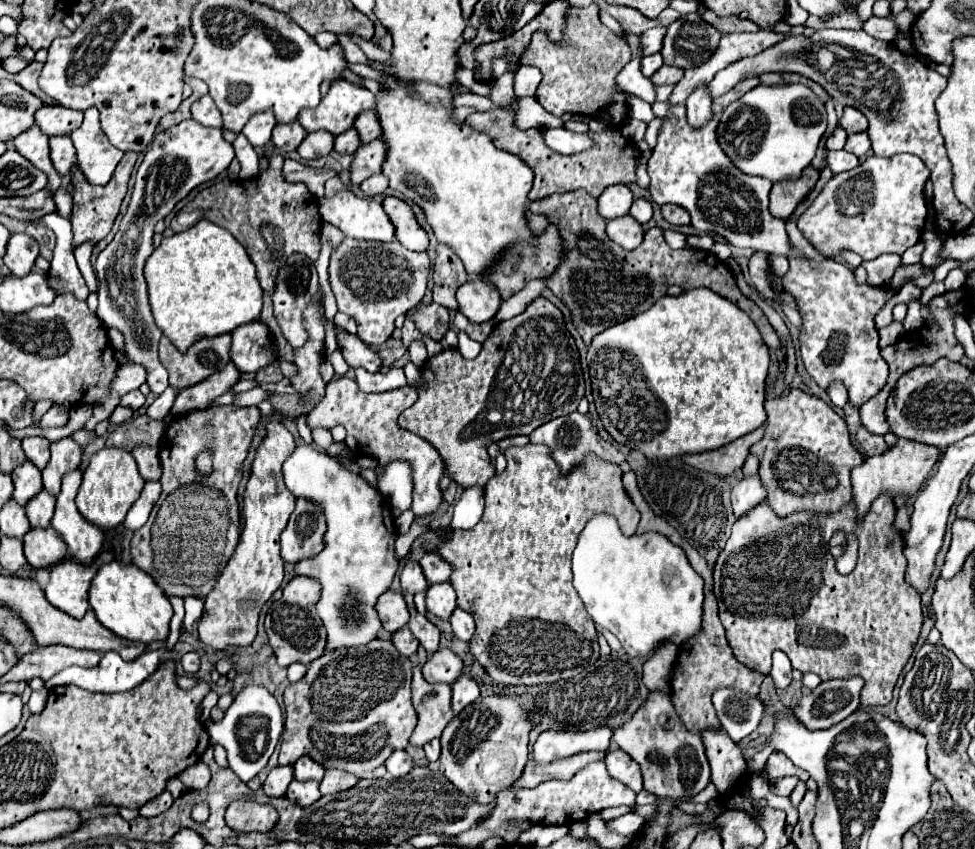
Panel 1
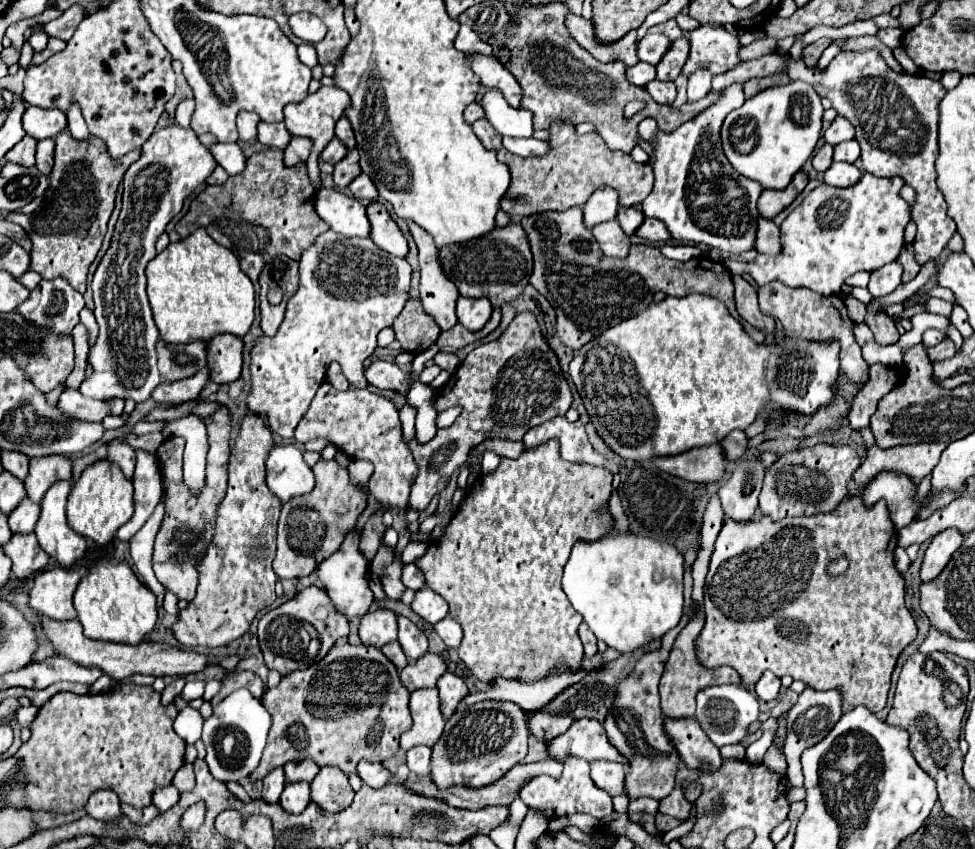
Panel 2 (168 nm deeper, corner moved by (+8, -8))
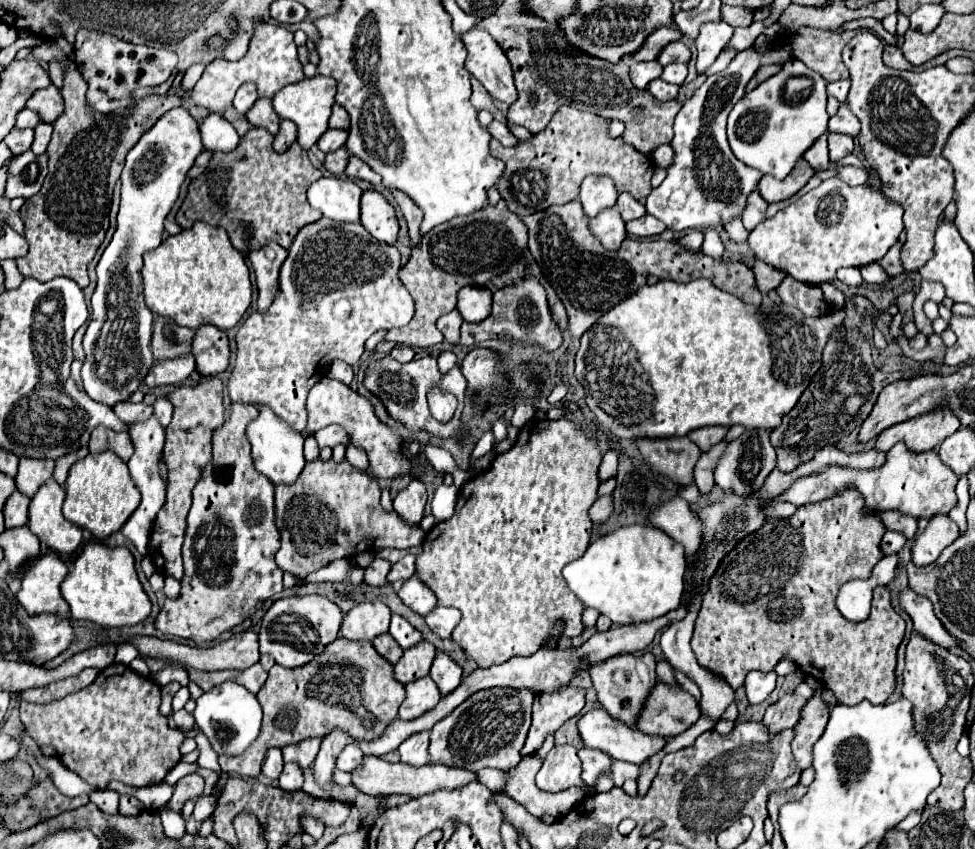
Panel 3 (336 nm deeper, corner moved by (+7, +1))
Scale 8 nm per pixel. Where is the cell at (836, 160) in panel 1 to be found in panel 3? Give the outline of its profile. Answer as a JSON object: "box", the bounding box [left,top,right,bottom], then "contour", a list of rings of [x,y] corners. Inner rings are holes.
{"box":[834,166,868,186],"contour":[[[834,166],[834,172],[838,178],[842,178],[850,186],[866,184],[866,180],[868,180],[868,174],[856,166]]]}

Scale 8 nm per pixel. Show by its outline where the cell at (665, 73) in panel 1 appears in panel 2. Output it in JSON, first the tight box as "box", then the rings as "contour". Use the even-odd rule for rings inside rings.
{"box":[645,79,677,105],"contour":[[[655,79],[645,89],[661,105],[671,105],[675,101],[675,97],[677,97],[677,89],[675,89],[673,81],[659,81],[659,79]]]}

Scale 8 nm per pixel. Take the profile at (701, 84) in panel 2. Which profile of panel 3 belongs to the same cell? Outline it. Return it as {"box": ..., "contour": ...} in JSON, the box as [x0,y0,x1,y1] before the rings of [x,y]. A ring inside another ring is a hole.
{"box":[696,22,734,76],"contour":[[[726,22],[704,24],[700,28],[700,36],[696,40],[696,50],[698,50],[696,70],[698,70],[698,76],[702,76],[714,64],[720,50],[730,42],[732,34],[734,34],[734,28]]]}

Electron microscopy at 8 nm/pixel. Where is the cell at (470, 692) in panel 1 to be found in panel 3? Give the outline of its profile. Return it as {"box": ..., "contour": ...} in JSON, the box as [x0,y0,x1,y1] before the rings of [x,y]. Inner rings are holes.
{"box":[430,652,462,696],"contour":[[[438,652],[430,670],[430,678],[436,682],[440,694],[446,696],[452,690],[456,690],[458,684],[462,682],[462,668],[450,656]]]}

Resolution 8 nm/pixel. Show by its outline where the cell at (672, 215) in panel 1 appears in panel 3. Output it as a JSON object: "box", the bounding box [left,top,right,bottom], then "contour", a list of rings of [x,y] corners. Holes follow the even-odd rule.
{"box":[626,214,666,236],"contour":[[[650,214],[626,224],[626,232],[630,236],[658,236],[664,230],[666,230],[666,224],[662,224],[658,218],[650,216]]]}

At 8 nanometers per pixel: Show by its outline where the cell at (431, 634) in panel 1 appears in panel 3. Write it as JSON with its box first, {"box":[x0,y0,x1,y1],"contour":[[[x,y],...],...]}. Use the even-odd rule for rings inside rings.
{"box":[390,614,422,648],"contour":[[[392,614],[392,622],[390,622],[390,634],[394,636],[394,640],[404,648],[412,648],[414,644],[422,642],[422,634],[402,616],[398,614]]]}

